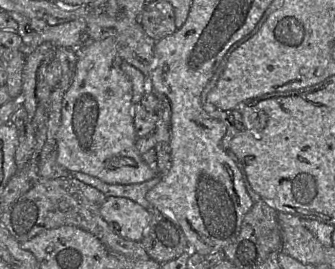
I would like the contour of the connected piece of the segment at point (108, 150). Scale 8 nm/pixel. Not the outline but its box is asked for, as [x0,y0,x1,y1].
[56,38,157,184]

